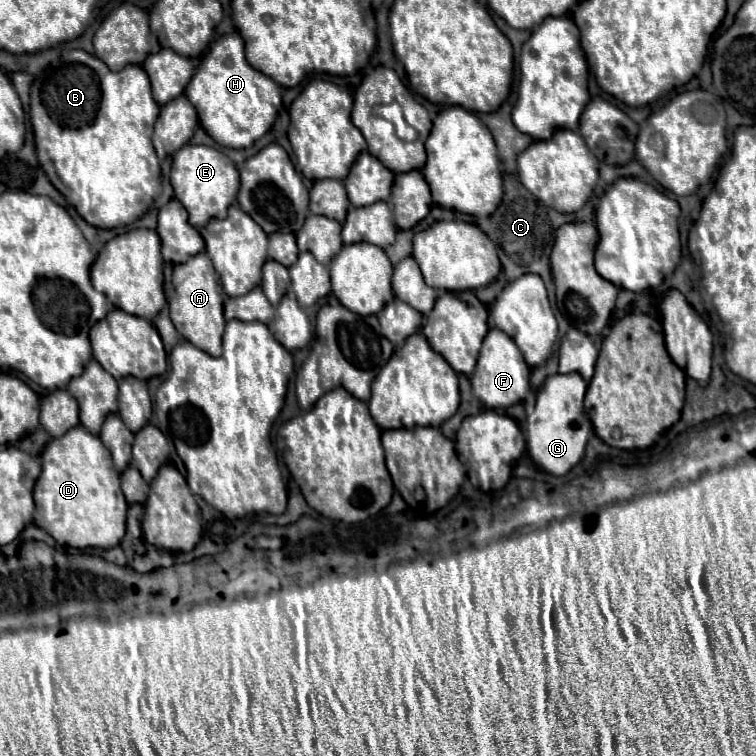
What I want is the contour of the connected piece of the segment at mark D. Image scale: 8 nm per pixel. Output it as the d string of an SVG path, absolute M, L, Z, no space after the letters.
M79 425L49 443L41 455L43 473L33 491L37 501L35 523L59 545L77 549L111 549L119 545L125 535L127 501L119 485L119 473L113 469L111 455L101 439Z

